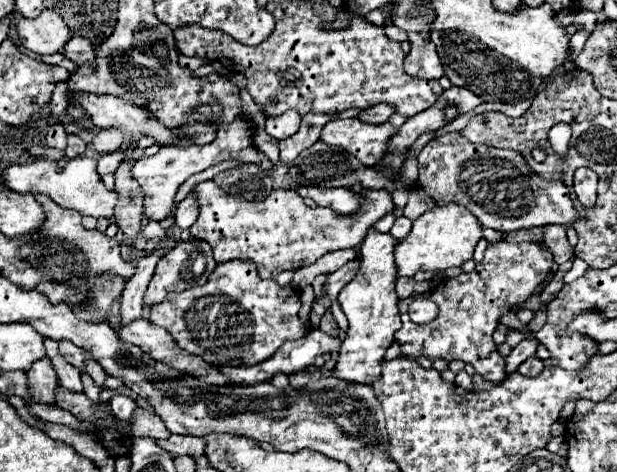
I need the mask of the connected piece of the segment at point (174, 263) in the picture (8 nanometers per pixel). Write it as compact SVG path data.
M191 239L191 241L179 241L177 247L169 249L167 255L163 255L163 259L157 263L155 275L149 283L149 289L145 293L145 305L153 307L159 301L163 301L163 297L171 291L181 293L183 289L191 289L195 285L205 285L207 277L213 273L215 269L215 259L211 253L211 245L207 241L199 241L199 239Z

